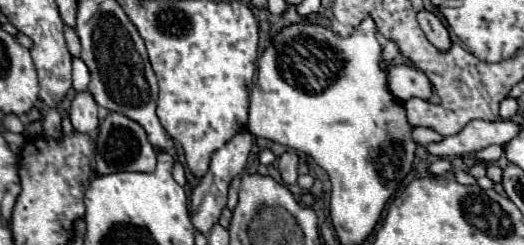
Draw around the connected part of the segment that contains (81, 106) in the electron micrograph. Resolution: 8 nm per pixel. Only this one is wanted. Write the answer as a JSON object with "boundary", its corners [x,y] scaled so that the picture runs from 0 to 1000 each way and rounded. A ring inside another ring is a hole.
{"boundary":[[[151,371],[139,396],[135,437],[132,437],[132,478],[135,478],[143,535],[155,535],[155,543],[174,543],[189,518],[185,420],[170,371]]]}

